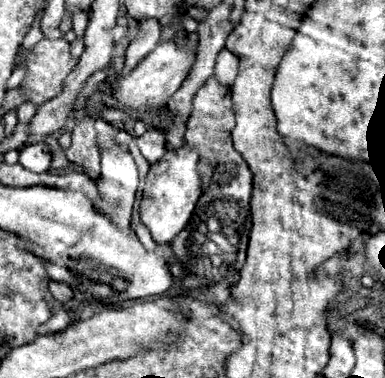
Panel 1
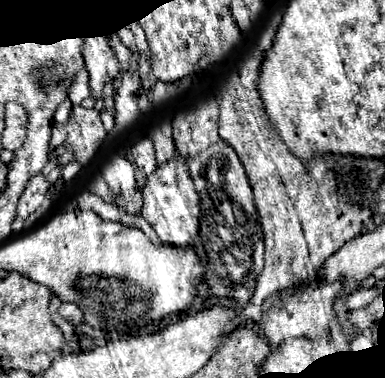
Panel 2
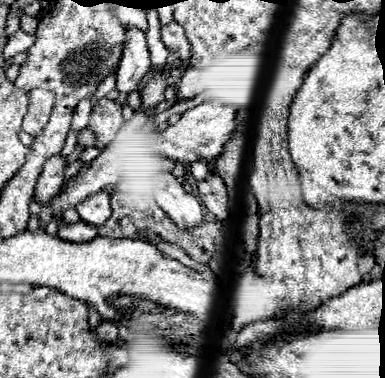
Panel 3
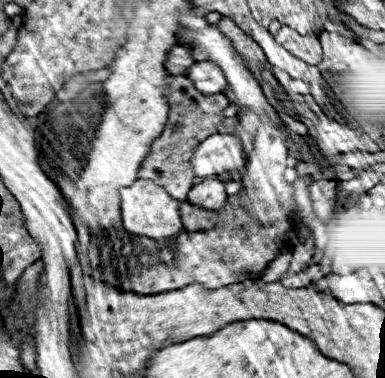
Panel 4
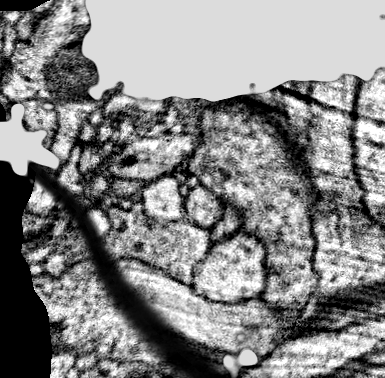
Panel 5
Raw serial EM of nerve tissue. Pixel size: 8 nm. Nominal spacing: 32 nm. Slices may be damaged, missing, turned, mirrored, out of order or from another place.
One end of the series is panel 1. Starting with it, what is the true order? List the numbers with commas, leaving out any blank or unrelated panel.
1, 2, 3, 4, 5

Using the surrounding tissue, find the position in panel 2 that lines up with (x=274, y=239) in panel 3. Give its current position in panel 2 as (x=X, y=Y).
(x=270, y=201)

